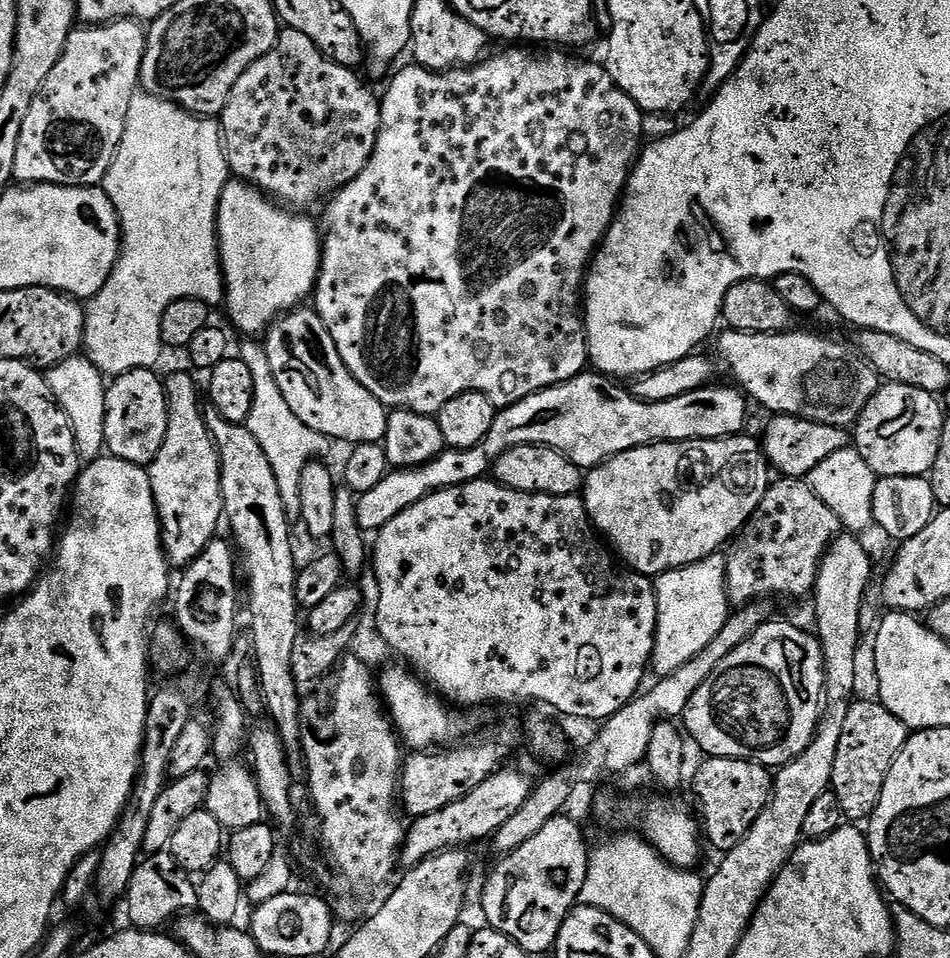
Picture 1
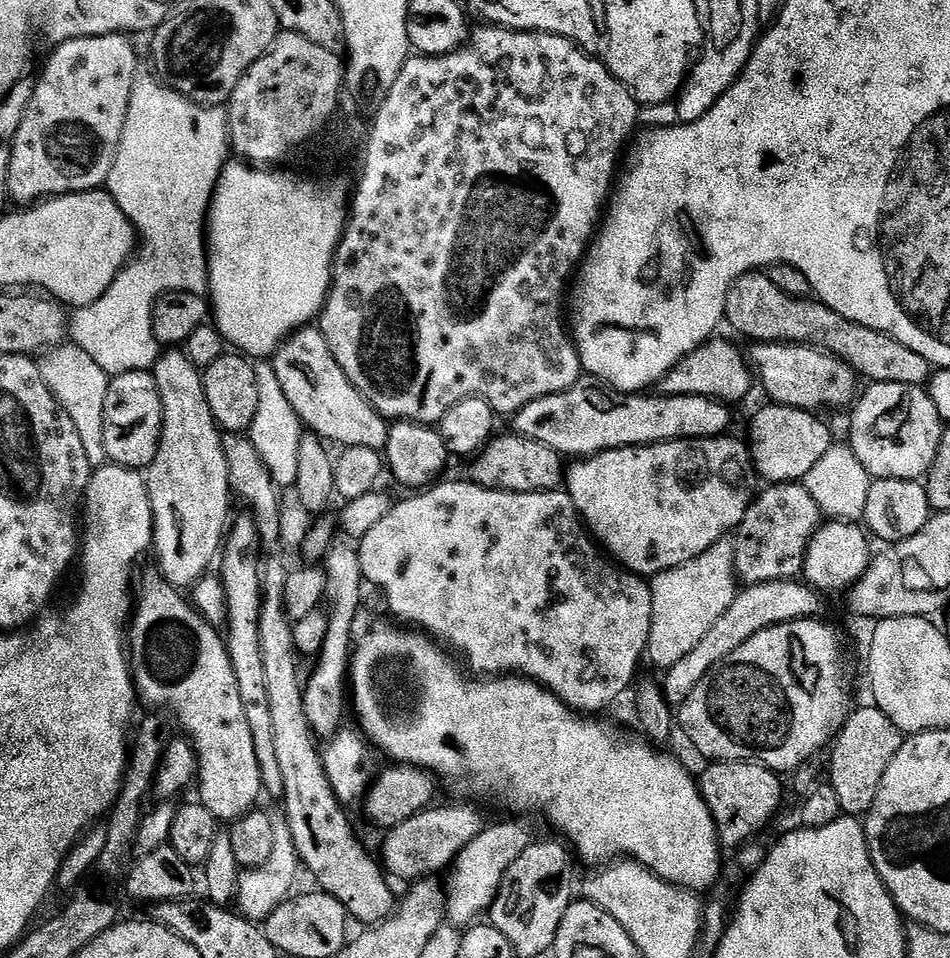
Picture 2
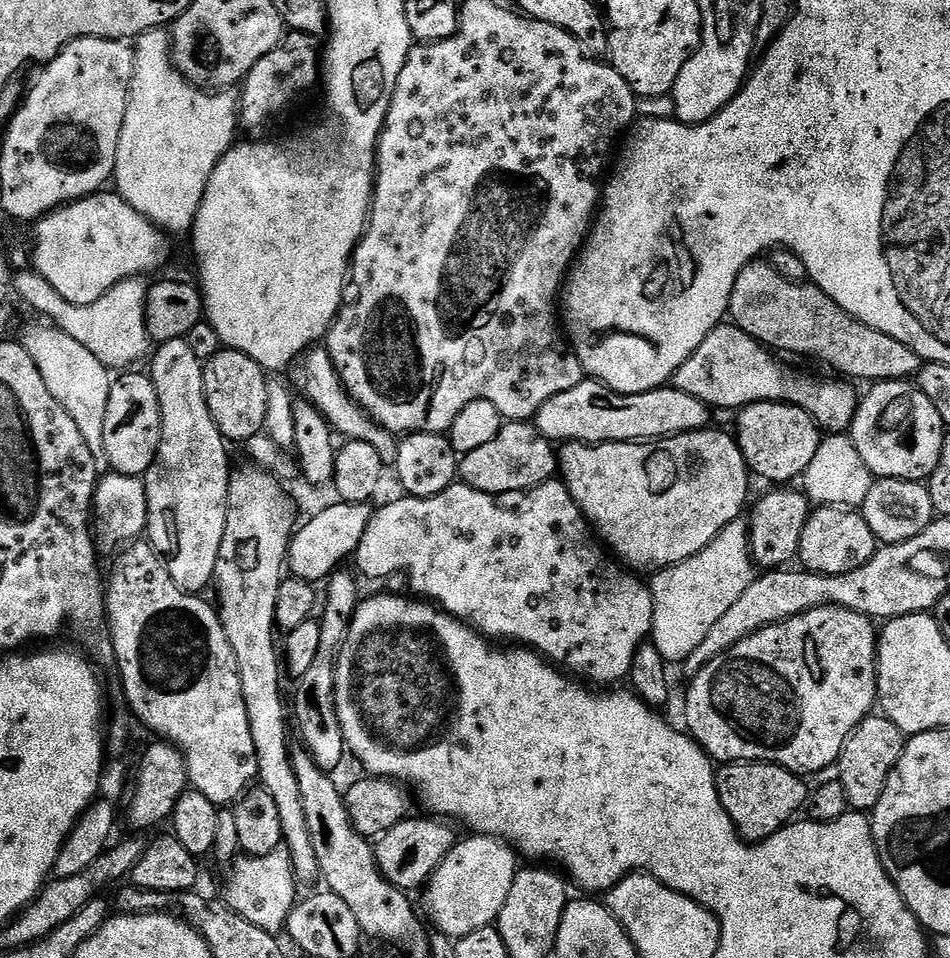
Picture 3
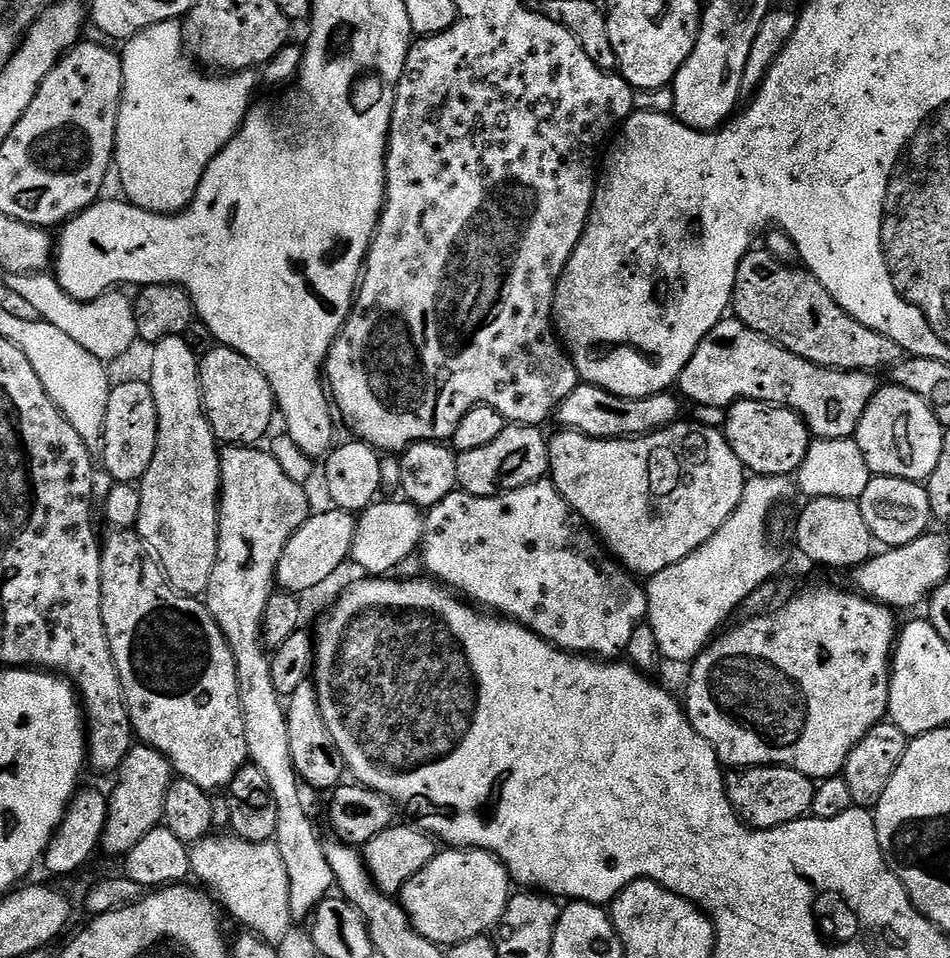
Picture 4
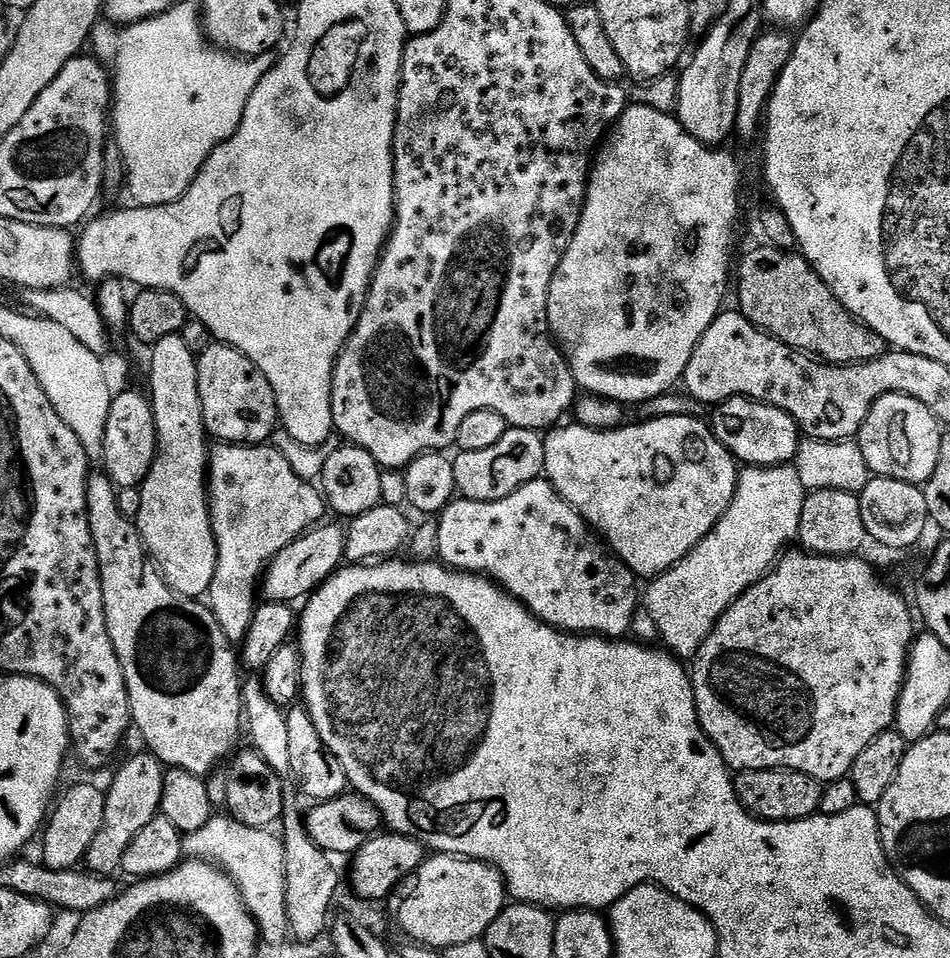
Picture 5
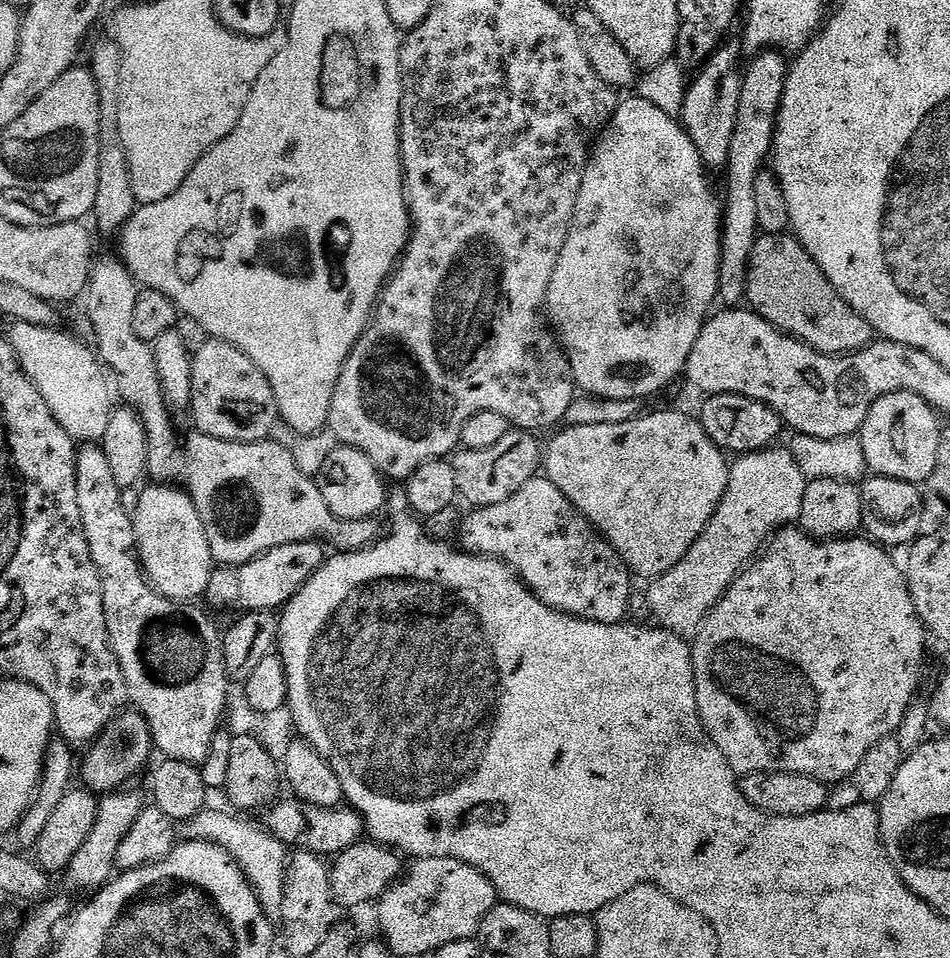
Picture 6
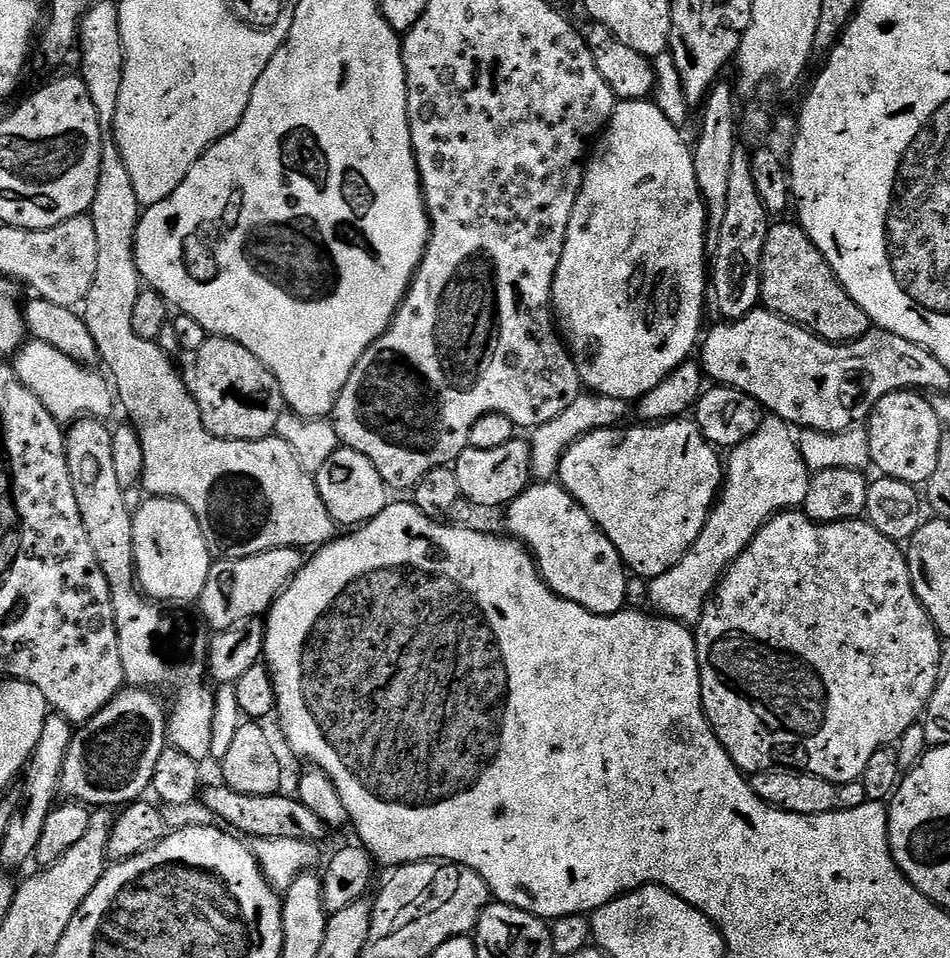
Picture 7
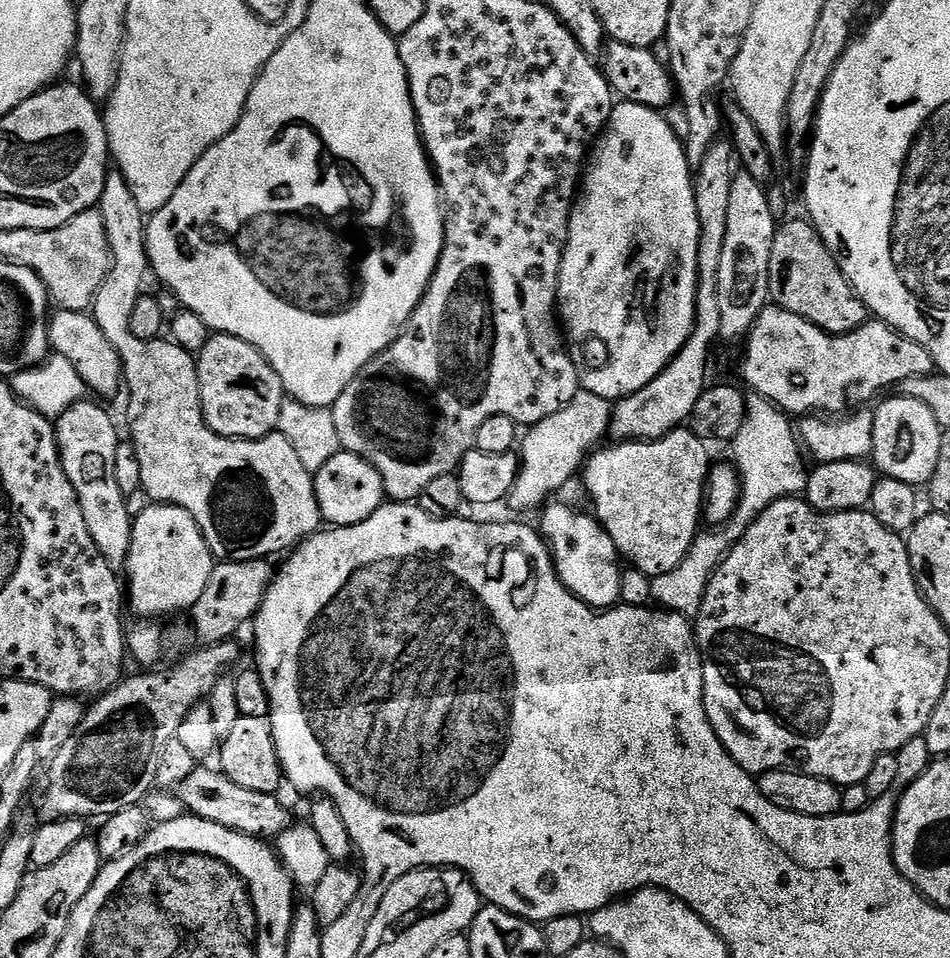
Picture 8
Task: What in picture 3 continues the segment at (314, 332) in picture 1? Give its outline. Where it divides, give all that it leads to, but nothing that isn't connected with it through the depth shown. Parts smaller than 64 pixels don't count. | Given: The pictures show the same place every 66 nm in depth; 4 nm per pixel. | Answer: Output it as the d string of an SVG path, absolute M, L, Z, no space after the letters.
M313 346L308 351L303 352L290 369L292 375L291 383L296 383L295 391L301 392L303 399L312 407L320 411L326 422L331 426L333 433L344 435L345 441L357 440L366 442L378 450L378 454L383 456L385 461L392 462L396 459L397 437L388 432L381 424L375 424L366 413L364 413L357 404L352 401L352 396L344 388L344 383L340 381L338 370L330 358L327 347Z

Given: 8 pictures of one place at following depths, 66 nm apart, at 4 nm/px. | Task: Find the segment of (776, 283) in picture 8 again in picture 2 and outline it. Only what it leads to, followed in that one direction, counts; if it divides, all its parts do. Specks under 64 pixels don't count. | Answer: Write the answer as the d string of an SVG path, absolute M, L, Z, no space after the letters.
M760 270L747 272L728 291L728 301L724 307L726 324L736 332L749 336L749 341L766 344L806 344L829 352L855 370L857 377L873 384L909 384L915 388L927 385L934 375L934 365L914 354L910 346L902 346L893 336L885 332L875 332L861 324L842 318L830 306L821 304L815 298L799 300L790 298L770 282L770 278Z

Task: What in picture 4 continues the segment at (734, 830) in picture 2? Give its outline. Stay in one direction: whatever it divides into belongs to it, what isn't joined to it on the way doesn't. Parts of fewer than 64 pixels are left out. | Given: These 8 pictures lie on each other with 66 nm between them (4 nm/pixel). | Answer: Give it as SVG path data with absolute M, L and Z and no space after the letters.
M733 768L725 775L724 785L730 806L743 823L755 830L777 828L786 822L805 819L811 813L816 784L806 774L793 768Z

